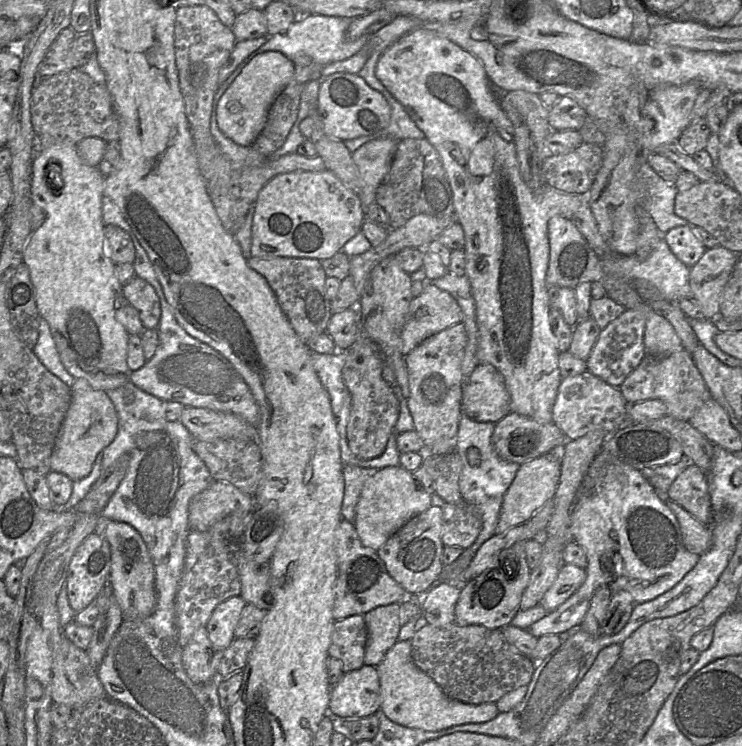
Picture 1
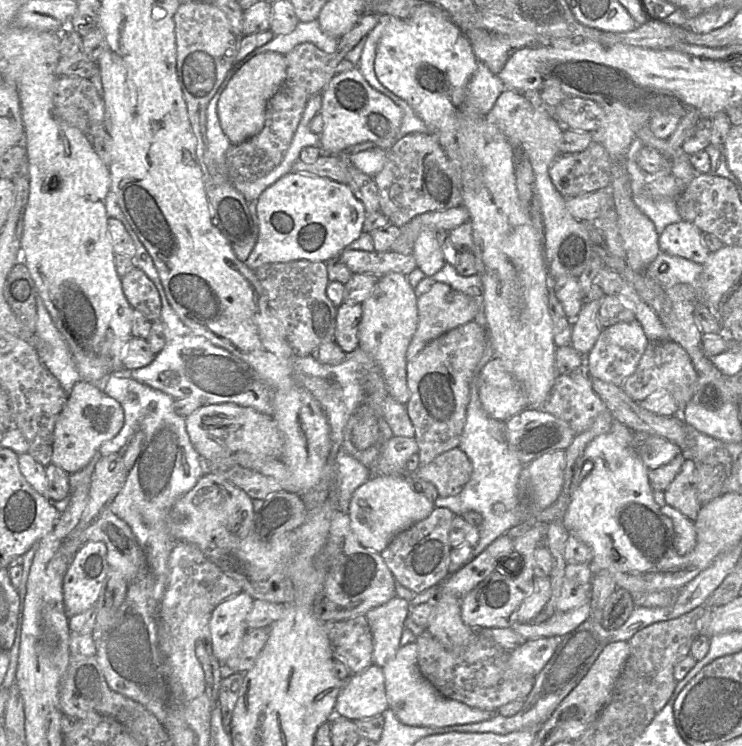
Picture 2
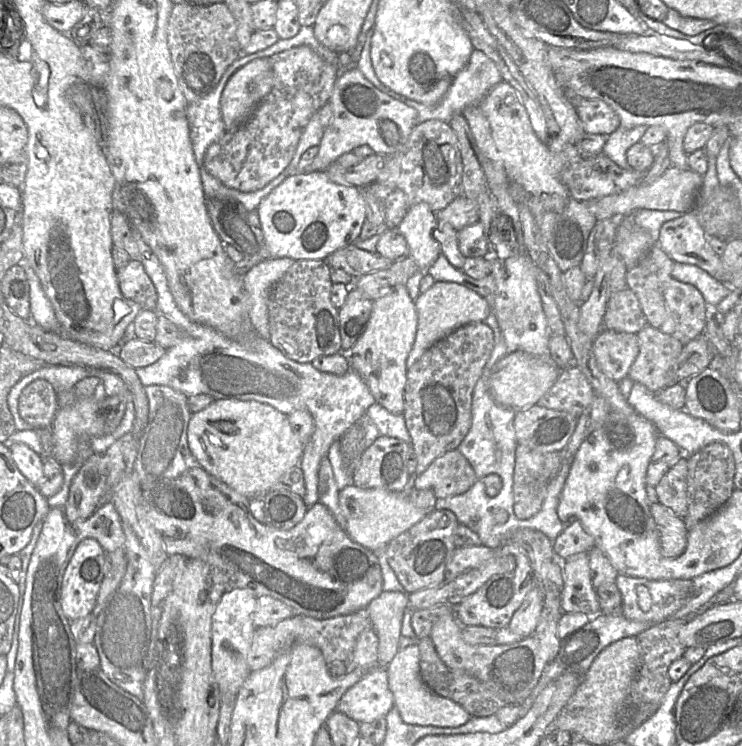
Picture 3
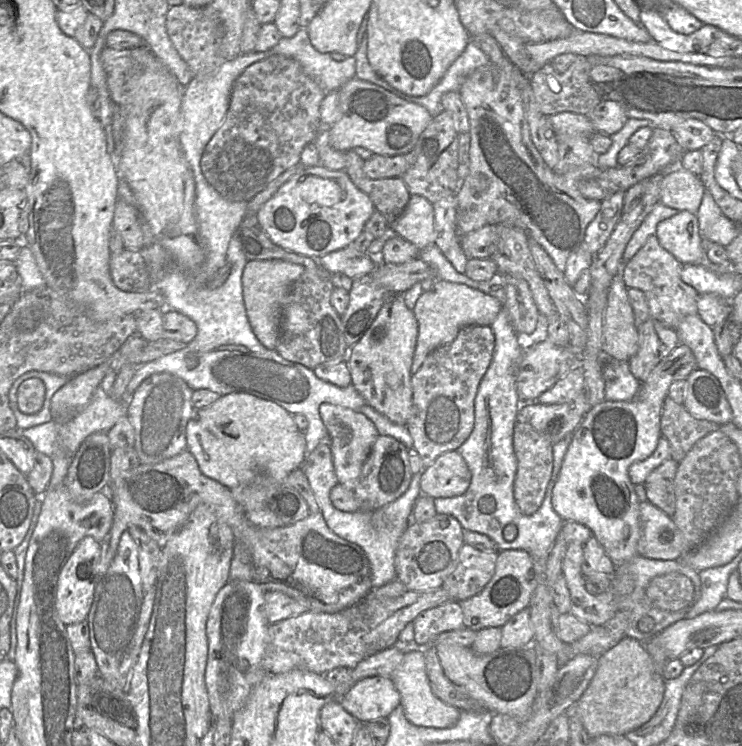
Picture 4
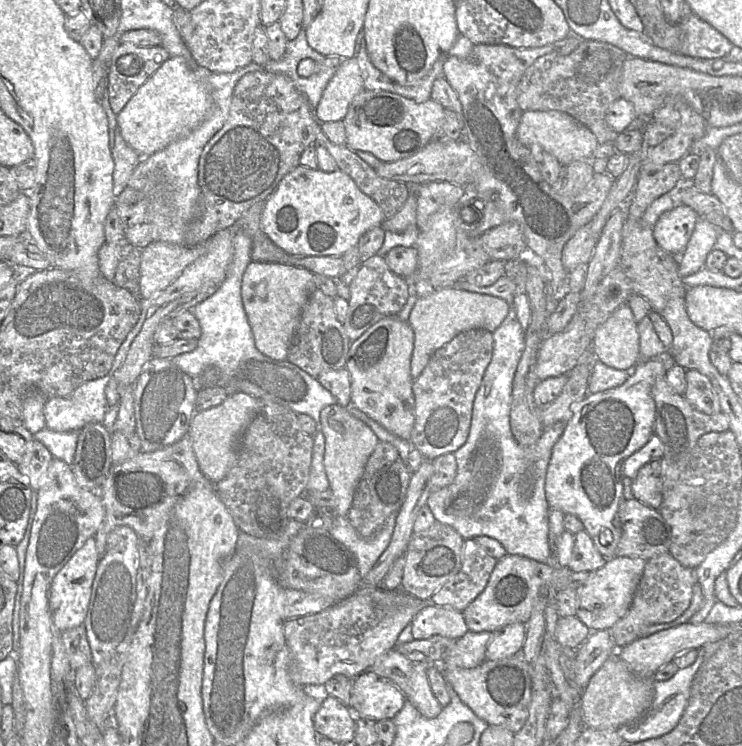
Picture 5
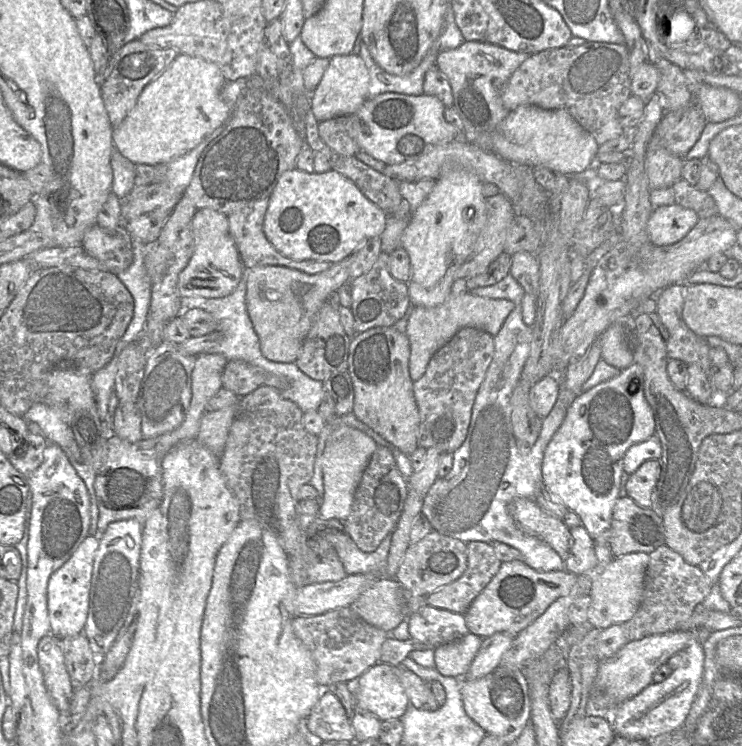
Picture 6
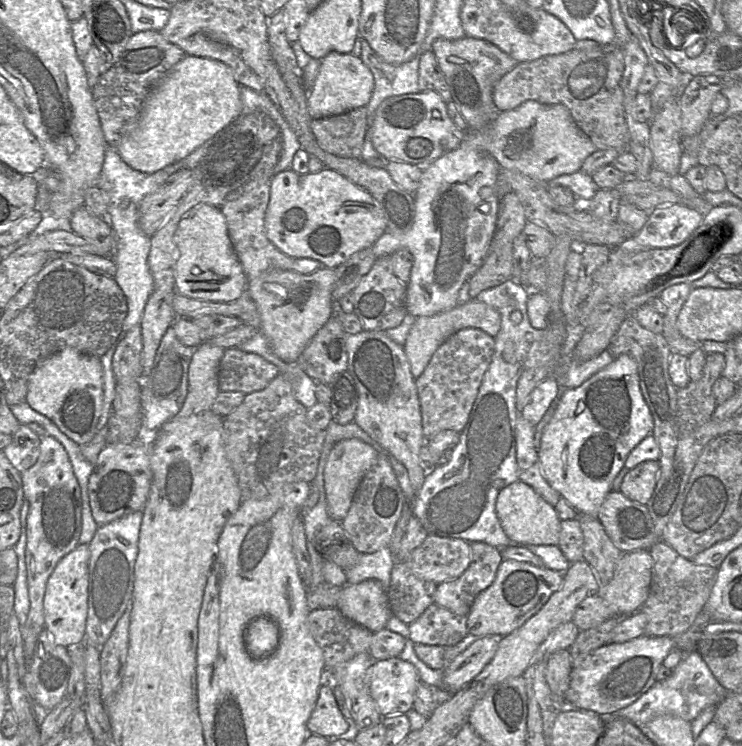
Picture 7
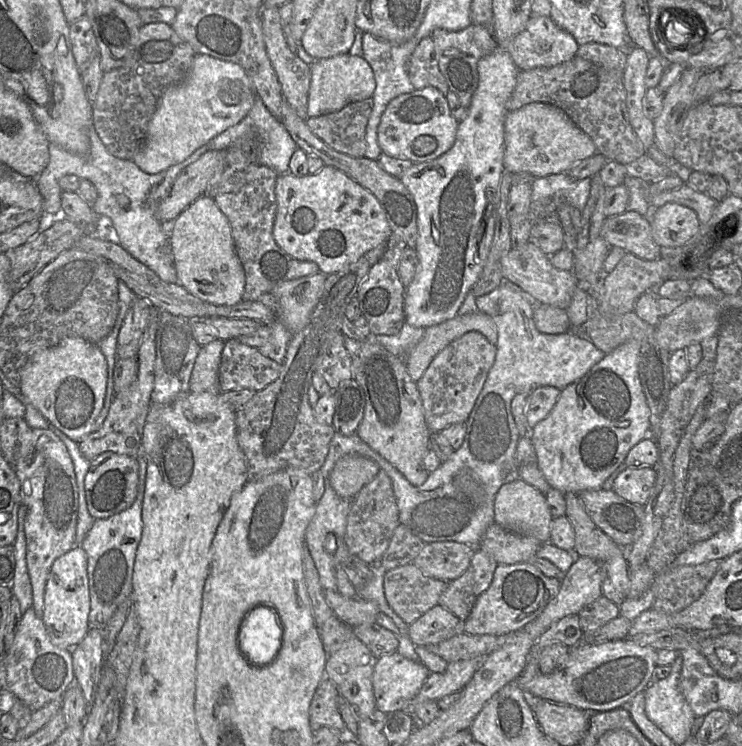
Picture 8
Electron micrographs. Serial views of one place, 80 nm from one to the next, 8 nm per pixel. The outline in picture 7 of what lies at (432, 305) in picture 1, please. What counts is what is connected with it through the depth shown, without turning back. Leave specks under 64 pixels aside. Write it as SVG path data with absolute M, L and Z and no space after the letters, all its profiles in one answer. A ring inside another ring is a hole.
M475 298L465 304L457 305L452 309L432 316L415 318L404 345L412 376L417 379L423 373L432 355L440 345L460 329L467 327L479 328L495 338L500 330L500 325L501 315L499 312L492 306Z

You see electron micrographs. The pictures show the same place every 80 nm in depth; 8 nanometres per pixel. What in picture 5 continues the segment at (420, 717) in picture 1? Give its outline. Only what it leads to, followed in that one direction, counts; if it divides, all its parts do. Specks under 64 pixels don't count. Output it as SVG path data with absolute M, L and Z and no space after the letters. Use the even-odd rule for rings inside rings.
M431 662L413 663L413 671L409 682L409 694L406 695L410 701L426 718L435 718L442 711L443 706L435 698L427 676L427 669Z

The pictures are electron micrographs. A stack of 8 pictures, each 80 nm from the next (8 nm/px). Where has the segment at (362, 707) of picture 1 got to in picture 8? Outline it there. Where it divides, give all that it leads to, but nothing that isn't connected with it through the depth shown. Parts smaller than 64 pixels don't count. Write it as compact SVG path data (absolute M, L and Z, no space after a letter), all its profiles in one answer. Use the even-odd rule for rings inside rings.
M398 651L378 658L372 677L376 709L385 714L406 710L430 673L423 663L406 658Z

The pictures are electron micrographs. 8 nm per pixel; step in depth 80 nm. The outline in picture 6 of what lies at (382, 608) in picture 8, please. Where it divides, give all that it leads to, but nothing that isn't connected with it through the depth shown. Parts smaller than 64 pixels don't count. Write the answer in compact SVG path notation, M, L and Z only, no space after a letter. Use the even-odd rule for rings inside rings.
M327 530L321 536L336 550L347 575L377 574L386 576L391 533L373 552L362 551L345 531Z

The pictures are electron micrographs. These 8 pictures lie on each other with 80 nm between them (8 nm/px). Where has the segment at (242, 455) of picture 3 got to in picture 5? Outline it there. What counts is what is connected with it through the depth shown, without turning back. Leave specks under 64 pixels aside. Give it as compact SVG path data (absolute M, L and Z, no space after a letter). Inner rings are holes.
M244 392L230 393L220 404L204 411L195 411L189 426L194 453L200 471L212 483L222 481L235 465L241 438L256 414L262 401Z

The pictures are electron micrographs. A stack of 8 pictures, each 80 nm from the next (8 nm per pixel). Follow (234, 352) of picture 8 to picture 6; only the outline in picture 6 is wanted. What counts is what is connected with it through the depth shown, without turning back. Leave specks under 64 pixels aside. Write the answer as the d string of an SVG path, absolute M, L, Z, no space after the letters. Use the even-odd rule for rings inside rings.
M242 360L227 361L222 374L222 387L238 397L247 395L264 385L265 372Z

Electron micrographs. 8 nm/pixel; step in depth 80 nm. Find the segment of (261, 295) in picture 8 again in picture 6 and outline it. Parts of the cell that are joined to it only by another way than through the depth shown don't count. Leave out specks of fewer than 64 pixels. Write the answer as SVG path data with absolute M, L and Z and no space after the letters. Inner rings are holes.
M270 197L261 198L242 207L241 209L236 209L227 216L230 233L235 241L244 267L250 269L257 266L280 265L300 270L308 274L318 274L331 267L332 263L326 261L296 260L289 258L275 248L264 232L264 220L269 201Z

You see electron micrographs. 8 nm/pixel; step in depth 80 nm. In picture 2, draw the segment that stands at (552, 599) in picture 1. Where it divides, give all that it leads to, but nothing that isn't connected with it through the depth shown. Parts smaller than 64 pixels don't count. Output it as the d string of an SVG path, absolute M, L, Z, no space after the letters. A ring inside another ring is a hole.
M568 563L561 593L554 605L556 612L566 612L590 603L592 578L590 564Z

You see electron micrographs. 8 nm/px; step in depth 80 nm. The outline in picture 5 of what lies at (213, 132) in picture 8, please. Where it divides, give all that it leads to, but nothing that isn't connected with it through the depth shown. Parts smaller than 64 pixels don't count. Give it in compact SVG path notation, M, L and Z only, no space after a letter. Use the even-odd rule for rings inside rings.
M180 56L169 57L162 66L137 90L134 96L129 100L123 110L117 116L117 129L120 131L125 142L135 150L140 157L149 157L163 149L165 149L169 144L177 140L178 138L186 135L191 130L196 128L209 114L211 108L211 95L208 91L208 86L204 80L203 72L210 71L193 71L191 70L185 58Z

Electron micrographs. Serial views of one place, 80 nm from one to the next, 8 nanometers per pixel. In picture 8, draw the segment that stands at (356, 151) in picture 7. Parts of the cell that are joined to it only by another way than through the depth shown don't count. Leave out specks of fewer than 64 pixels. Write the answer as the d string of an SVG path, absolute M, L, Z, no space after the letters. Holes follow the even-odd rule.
M369 97L306 121L312 132L334 150L362 158L367 148L366 128L372 108L373 99Z

